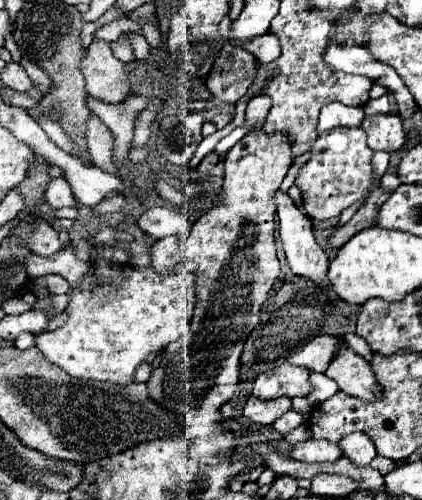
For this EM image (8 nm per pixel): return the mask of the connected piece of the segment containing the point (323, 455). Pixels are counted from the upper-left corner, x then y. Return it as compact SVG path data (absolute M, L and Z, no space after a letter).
M307 440L301 442L293 448L291 456L295 456L297 460L303 462L335 462L337 458L343 456L343 450L337 442L329 442L329 440Z

